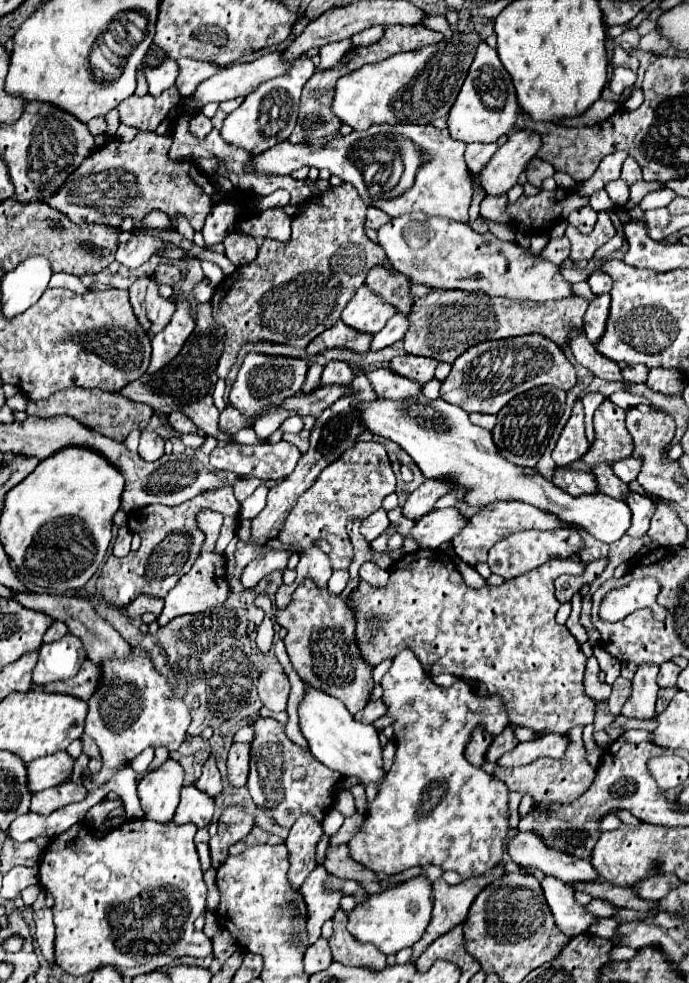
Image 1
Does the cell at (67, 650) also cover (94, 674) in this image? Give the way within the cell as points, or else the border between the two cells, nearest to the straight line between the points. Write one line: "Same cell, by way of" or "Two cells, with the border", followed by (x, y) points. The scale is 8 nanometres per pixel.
Two cells, with the border (44, 686), (46, 684), (52, 683), (53, 681), (67, 680), (71, 677), (74, 677), (81, 670), (81, 665), (84, 663), (84, 660), (88, 658)

